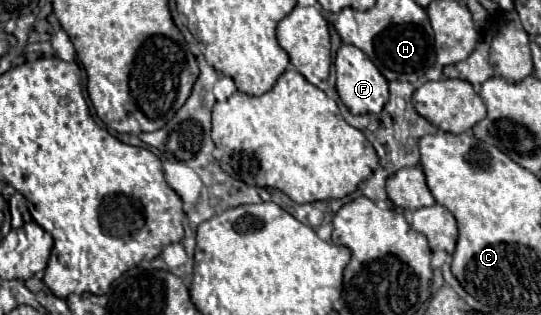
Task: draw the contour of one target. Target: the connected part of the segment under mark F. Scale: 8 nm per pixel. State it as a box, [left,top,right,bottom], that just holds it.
[335,44,389,114]

